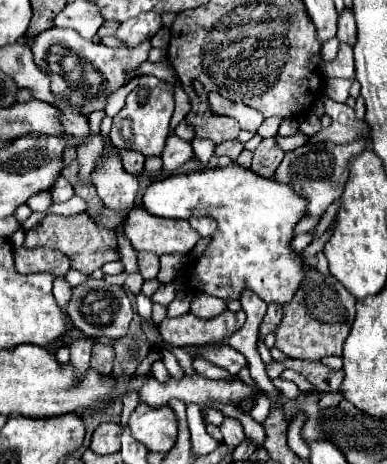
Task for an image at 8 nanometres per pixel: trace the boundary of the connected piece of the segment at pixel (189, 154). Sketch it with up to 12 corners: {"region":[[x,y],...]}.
{"region":[[173,135],[161,155],[173,173],[195,157],[189,141]]}

